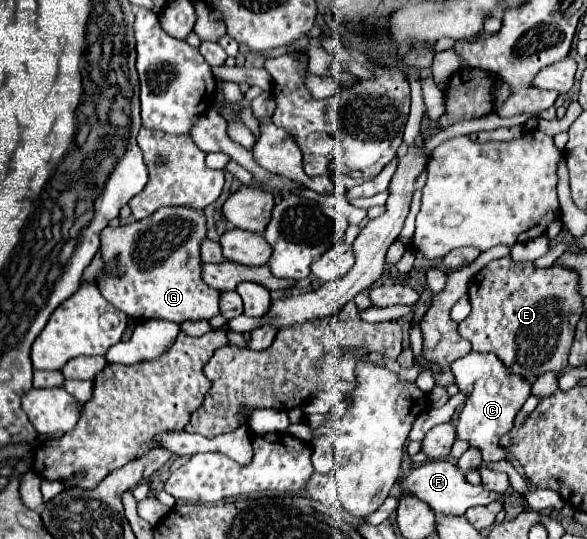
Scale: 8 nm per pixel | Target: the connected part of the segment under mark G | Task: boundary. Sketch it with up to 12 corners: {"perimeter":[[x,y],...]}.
{"perimeter":[[204,212],[104,228],[100,294],[134,320],[210,320]]}

